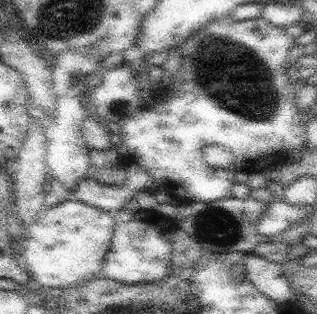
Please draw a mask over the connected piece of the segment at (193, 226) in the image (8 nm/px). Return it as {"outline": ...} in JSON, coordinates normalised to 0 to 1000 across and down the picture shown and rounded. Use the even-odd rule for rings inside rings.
{"outline":[[[792,621],[763,637],[729,627],[666,646],[571,640],[562,656],[562,691],[543,707],[615,755],[644,796],[694,812],[751,815],[795,803],[817,777],[823,755],[814,710],[858,646],[861,640],[849,646],[814,640]]]}

